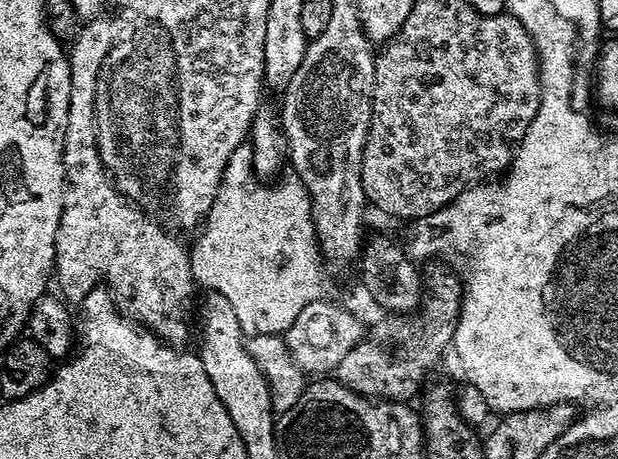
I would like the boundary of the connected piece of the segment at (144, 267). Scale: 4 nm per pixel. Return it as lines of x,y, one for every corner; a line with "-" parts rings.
96,17
88,20
78,31
76,39
73,40
71,46
68,48
67,54
69,56
69,76
71,77
71,101
67,105
67,129
65,130
65,144
63,145
63,173
65,174
65,196
63,197
63,213
59,221
59,229
55,237
55,283
61,286
60,294
64,296
70,304
80,305
80,303
87,297
87,293
98,290
97,283
102,279
104,286
107,288
110,295
113,296
113,306
117,308
120,314
124,315
126,319
133,320
134,323
141,324
147,331
153,332
162,344
165,345
185,345
189,339
189,310
194,310
195,295
193,299
193,287
195,288
195,280
193,278
193,270
191,269
191,261
189,256
191,254
188,246
184,247
175,236
172,235
172,230
166,229
154,216
144,212
135,203
131,203
129,198
121,194
114,185
113,180
108,171
105,170
101,154
97,148
96,137
96,85
100,79
101,70
104,69
105,58
108,51
113,48
115,42
115,23
112,18
103,19
104,17

